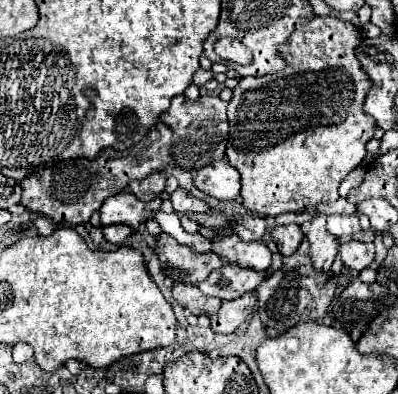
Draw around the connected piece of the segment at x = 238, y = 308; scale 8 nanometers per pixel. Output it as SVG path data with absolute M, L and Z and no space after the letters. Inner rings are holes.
M247 292L241 298L223 302L221 310L215 316L211 316L211 330L217 332L217 334L235 332L235 328L241 322L245 322L245 318L253 312L255 304L257 304L257 296L253 292Z

